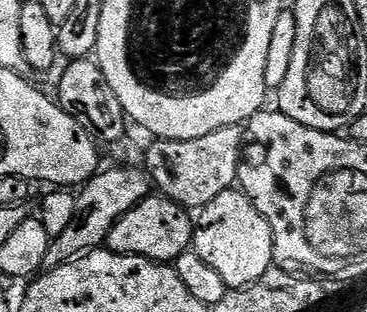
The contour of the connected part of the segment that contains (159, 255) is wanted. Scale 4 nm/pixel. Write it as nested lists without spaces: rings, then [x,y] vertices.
[[[153,194],[140,200],[111,226],[107,248],[120,256],[142,256],[158,262],[175,262],[179,254],[190,251],[194,223],[194,217],[186,209],[168,198]]]

